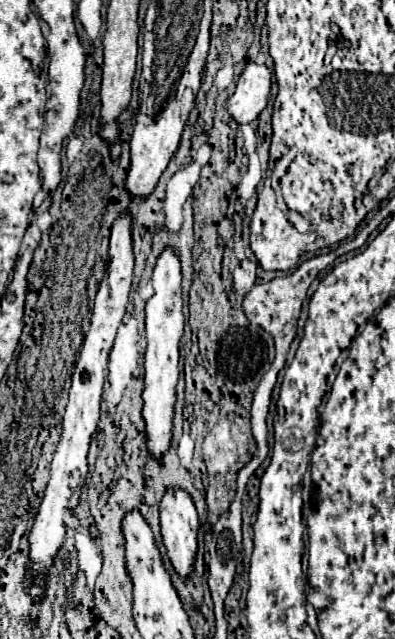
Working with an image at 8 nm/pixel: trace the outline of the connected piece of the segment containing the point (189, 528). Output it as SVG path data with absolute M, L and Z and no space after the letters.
M167 488L159 506L161 534L179 576L187 576L193 570L197 552L197 530L199 518L189 492L181 488Z

